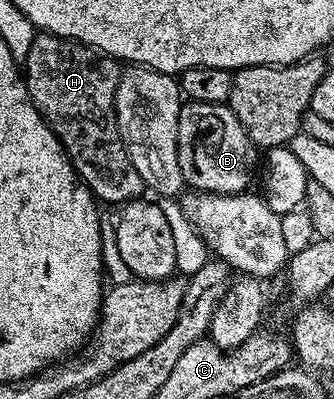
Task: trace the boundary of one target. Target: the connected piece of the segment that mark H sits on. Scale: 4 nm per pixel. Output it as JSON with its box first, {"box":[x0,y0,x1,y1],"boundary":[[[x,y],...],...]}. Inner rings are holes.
{"box":[22,34,146,206],"boundary":[[[37,34],[34,46],[30,46],[28,59],[23,61],[22,72],[28,85],[28,97],[32,105],[44,115],[44,121],[52,127],[54,134],[62,142],[64,151],[76,167],[76,175],[92,191],[97,201],[115,206],[129,204],[132,200],[141,199],[146,189],[134,162],[130,162],[128,152],[120,137],[116,125],[116,87],[120,81],[122,68],[110,56],[105,56],[74,40],[63,40],[60,36]]]}

